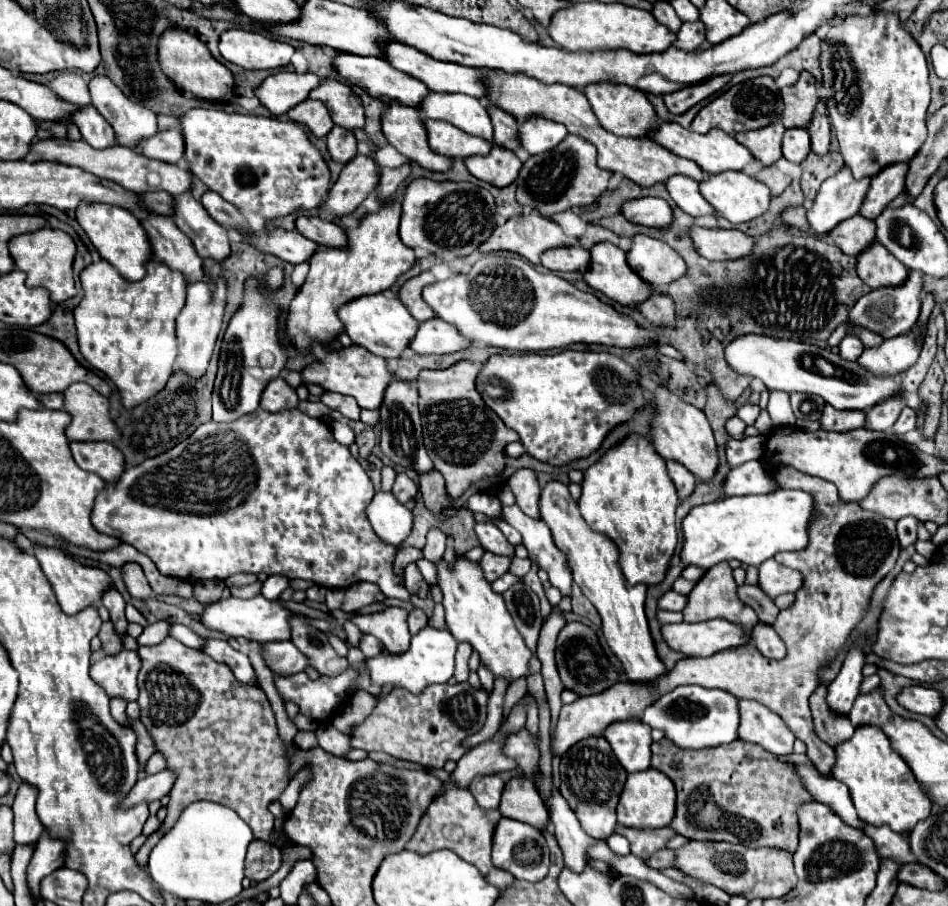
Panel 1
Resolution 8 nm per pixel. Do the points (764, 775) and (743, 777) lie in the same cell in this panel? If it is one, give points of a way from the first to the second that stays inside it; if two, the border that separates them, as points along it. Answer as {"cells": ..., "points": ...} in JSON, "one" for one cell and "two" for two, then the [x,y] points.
{"cells":"one","points":[[754,779]]}

